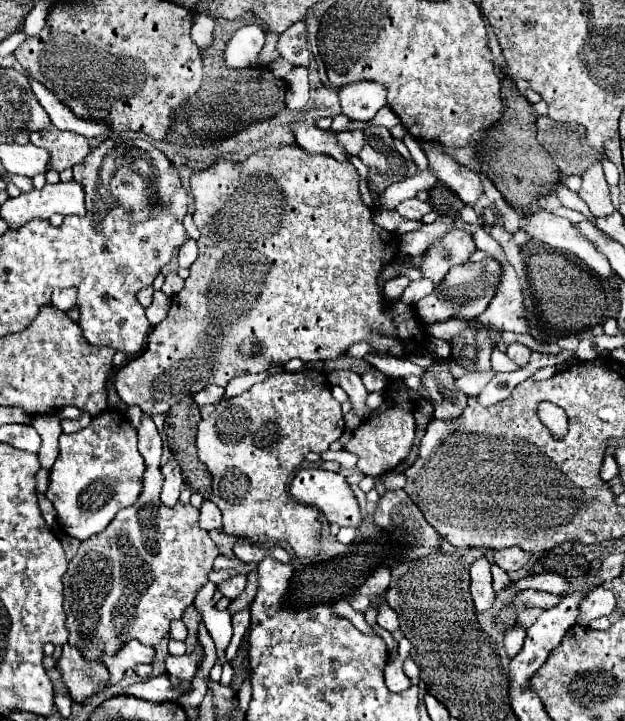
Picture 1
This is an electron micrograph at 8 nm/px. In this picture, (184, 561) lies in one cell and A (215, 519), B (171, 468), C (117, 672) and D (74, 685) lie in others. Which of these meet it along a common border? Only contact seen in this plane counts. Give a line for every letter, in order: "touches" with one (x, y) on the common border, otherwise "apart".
A: touches (199, 524)
B: touches (160, 491)
C: touches (125, 643)
D: touches (82, 654)

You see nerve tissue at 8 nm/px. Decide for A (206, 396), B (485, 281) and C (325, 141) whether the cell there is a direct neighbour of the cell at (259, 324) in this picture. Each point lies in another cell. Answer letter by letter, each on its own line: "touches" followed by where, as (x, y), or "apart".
A: touches (207, 386)
B: touches (418, 315)
C: touches (320, 153)

